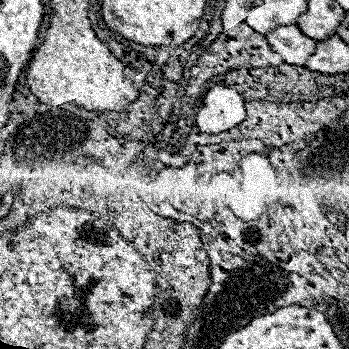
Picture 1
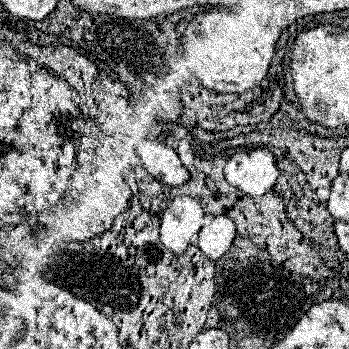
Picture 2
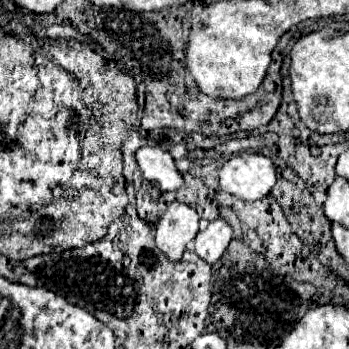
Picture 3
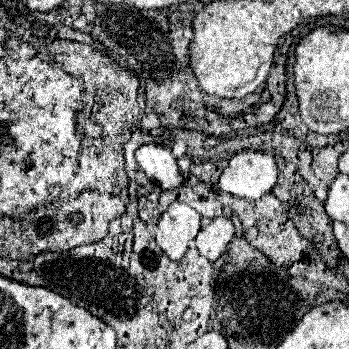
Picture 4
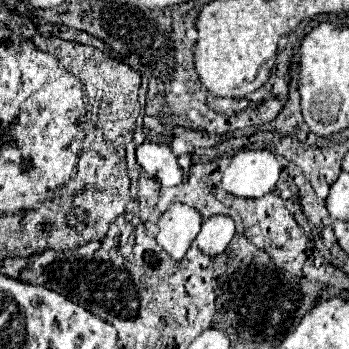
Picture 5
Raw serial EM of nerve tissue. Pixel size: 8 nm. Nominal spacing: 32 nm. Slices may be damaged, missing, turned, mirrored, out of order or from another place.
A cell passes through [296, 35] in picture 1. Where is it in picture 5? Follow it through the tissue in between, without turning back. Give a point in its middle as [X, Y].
[343, 197]

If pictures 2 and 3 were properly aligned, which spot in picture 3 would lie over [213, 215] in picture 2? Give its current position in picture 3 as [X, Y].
[208, 221]

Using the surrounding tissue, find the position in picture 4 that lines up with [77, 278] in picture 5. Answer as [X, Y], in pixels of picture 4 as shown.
[77, 278]

